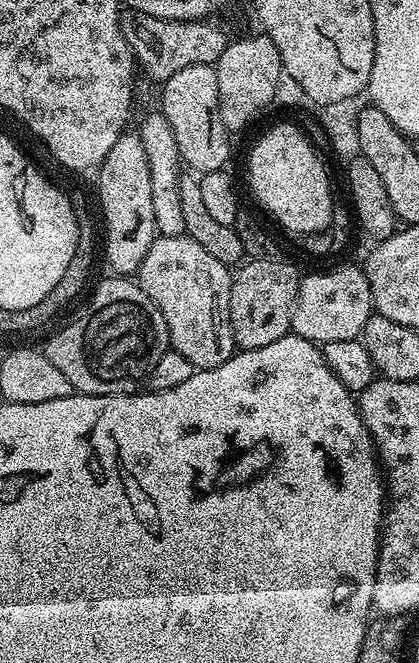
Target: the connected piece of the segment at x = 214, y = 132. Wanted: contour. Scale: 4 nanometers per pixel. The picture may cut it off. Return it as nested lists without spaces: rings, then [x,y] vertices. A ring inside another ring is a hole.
[[[210,64],[186,66],[186,70],[178,70],[174,78],[163,81],[161,88],[164,89],[160,92],[158,108],[166,122],[170,122],[170,130],[174,130],[181,161],[200,174],[221,171],[232,156],[232,144],[228,141],[229,130],[220,117],[215,67]]]

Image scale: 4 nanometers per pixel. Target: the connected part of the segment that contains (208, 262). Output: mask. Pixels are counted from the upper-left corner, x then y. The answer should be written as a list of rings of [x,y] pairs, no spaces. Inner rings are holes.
[[[187,234],[157,235],[150,250],[146,250],[146,258],[142,258],[138,283],[162,310],[162,318],[166,318],[171,351],[190,358],[197,370],[218,366],[234,355],[231,327],[221,313],[216,313],[216,300],[227,301],[232,277],[229,265],[218,262]]]

